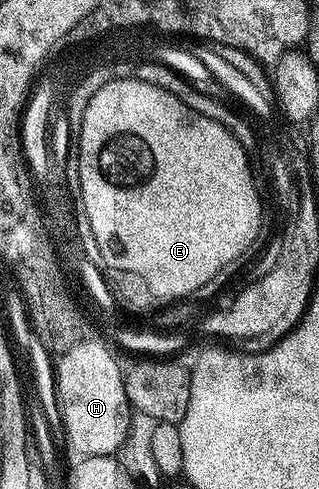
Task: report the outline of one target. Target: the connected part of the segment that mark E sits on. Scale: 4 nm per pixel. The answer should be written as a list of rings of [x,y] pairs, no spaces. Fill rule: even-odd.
[[[135,77],[110,81],[90,99],[78,136],[82,201],[94,240],[103,247],[112,247],[112,255],[120,255],[120,263],[130,263],[136,271],[144,271],[144,275],[152,279],[152,288],[159,289],[161,295],[172,295],[177,301],[187,300],[199,287],[206,286],[219,271],[226,270],[239,255],[246,254],[252,242],[260,239],[262,195],[256,192],[256,183],[252,180],[254,167],[248,160],[245,144],[218,121],[202,117],[202,113],[190,109],[166,89],[158,89],[158,85],[150,85]]]

